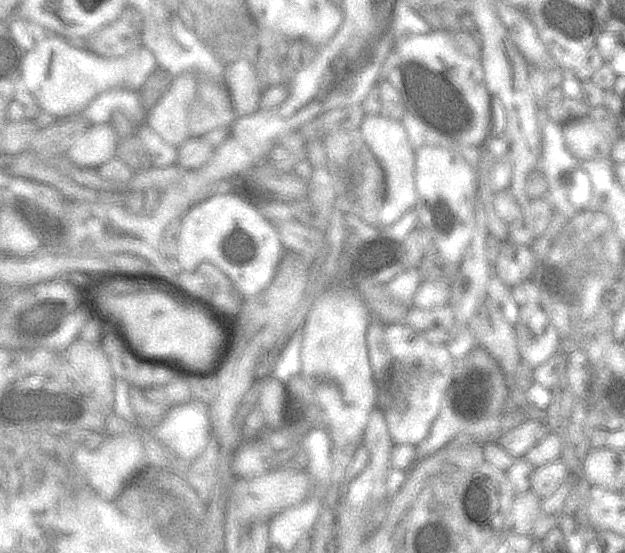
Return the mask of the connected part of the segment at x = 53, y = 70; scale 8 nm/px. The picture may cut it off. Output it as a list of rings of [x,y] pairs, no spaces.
[[[47,36],[26,52],[21,77],[42,110],[56,117],[75,117],[105,91],[113,88],[139,91],[157,68],[155,56],[144,46],[121,57],[106,58]]]

